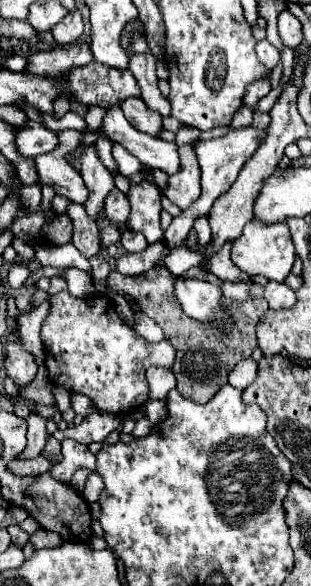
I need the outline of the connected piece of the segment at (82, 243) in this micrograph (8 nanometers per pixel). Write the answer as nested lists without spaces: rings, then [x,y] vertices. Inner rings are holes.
[[[71,204],[67,208],[67,216],[73,220],[73,246],[87,258],[99,254],[99,230],[95,220],[85,214],[85,208],[81,204]]]

